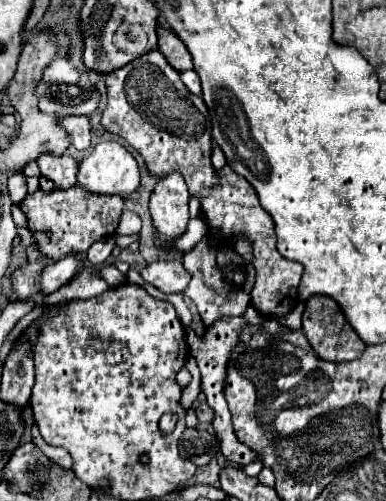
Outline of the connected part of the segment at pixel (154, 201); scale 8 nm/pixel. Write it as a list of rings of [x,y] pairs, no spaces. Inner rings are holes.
[[[169,173],[155,185],[149,201],[153,225],[157,233],[157,247],[169,249],[169,241],[187,229],[189,219],[189,191],[183,175]]]

